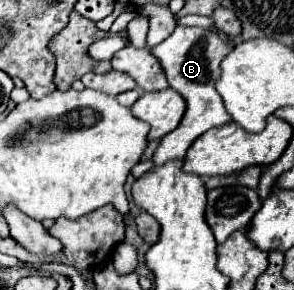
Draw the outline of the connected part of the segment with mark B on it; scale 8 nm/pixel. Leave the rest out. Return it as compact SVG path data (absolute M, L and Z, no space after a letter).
M179 25L163 43L159 43L151 49L153 57L157 57L157 61L161 63L163 71L165 71L169 87L175 89L187 103L187 111L185 111L179 127L175 131L171 131L169 135L165 135L153 153L155 169L165 165L167 161L183 159L187 149L199 135L231 121L231 115L225 113L223 99L215 89L215 81L219 77L219 63L229 51L231 51L231 47L225 45L215 33L205 31L201 27L185 27L185 25Z

